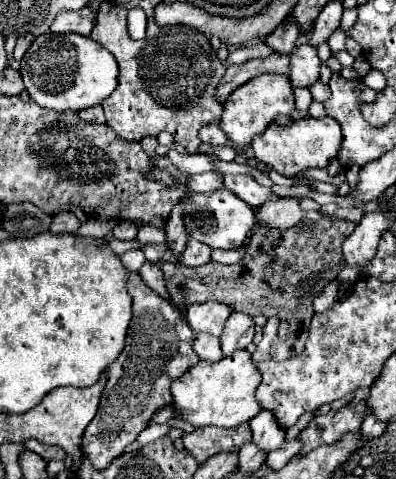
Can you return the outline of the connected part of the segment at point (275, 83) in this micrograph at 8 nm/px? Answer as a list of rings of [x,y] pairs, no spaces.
[[[258,75],[256,79],[250,79],[248,83],[240,85],[236,91],[230,93],[230,97],[224,103],[220,127],[228,135],[228,139],[242,149],[250,145],[252,137],[264,131],[276,115],[290,117],[292,111],[294,111],[294,89],[290,85],[290,79],[286,75]]]

